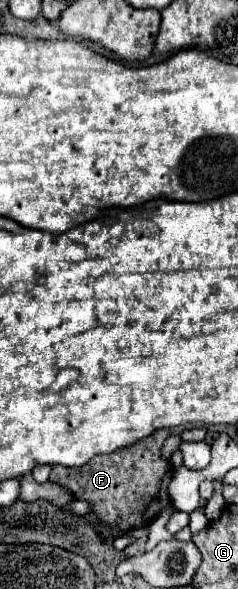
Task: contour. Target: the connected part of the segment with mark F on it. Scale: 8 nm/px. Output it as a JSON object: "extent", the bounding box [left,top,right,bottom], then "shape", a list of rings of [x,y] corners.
{"extent":[50,430,172,530],"shape":[[[168,430],[152,432],[150,436],[138,440],[132,446],[120,448],[106,456],[94,456],[82,468],[62,468],[52,466],[50,480],[68,488],[80,500],[88,500],[94,506],[94,514],[100,522],[110,526],[118,526],[120,530],[138,528],[148,524],[162,508],[170,504],[168,498],[168,482],[172,478],[172,470],[168,462],[160,458],[160,446],[168,438]]]}

